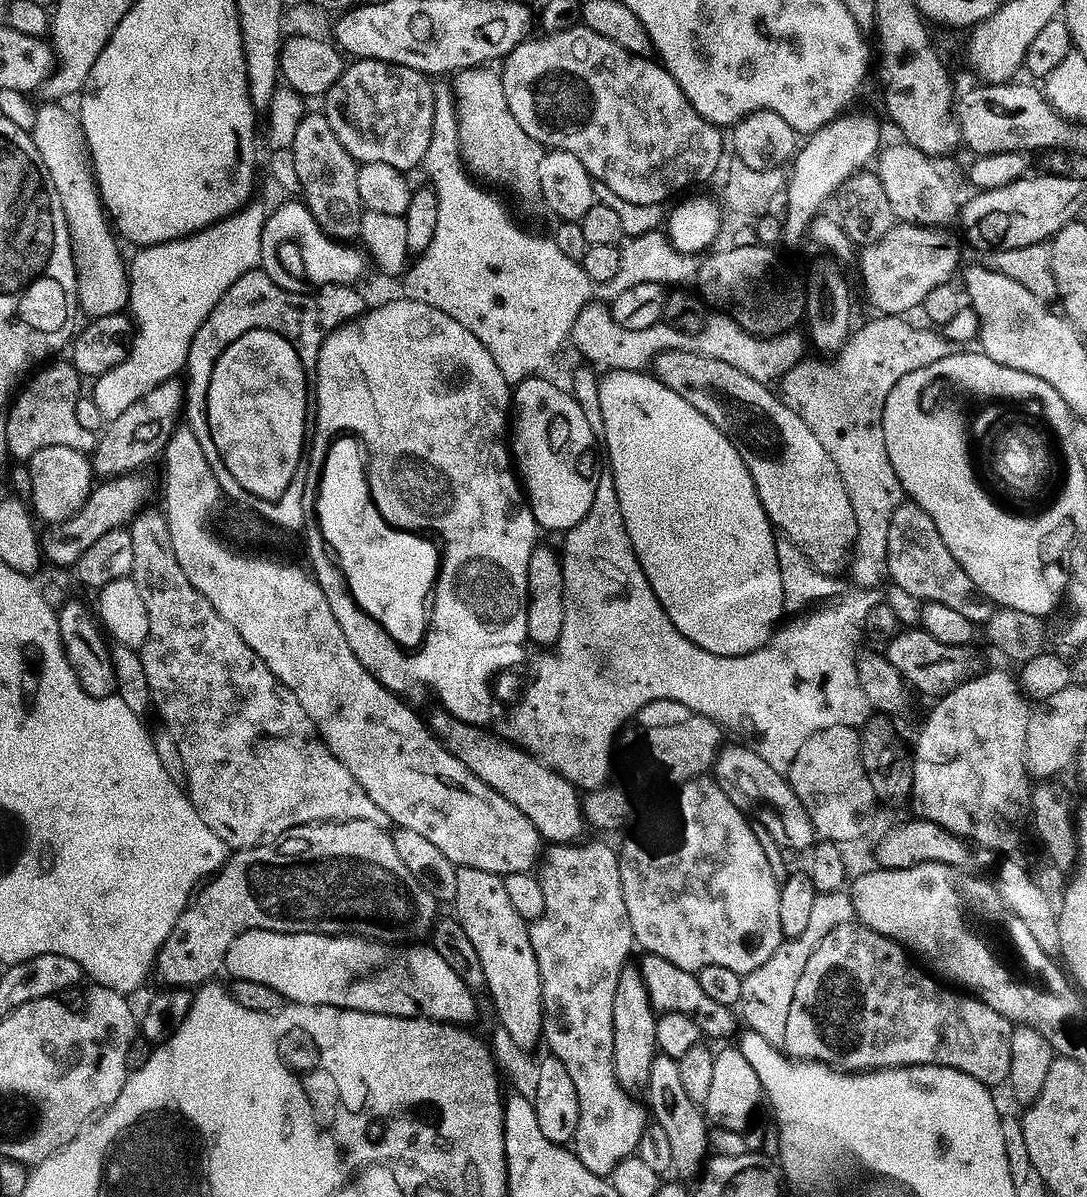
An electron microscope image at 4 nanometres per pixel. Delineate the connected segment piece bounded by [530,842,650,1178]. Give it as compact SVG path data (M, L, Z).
M554 844L543 853L542 863L538 868L540 885L546 894L546 914L542 918L531 921L531 936L534 954L537 955L538 970L541 971L542 998L544 1000L544 1023L543 1039L547 1042L548 1048L555 1059L560 1060L566 1066L566 1071L570 1073L570 1079L574 1081L574 1090L578 1090L578 1106L582 1110L582 1118L578 1122L578 1134L574 1141L574 1151L576 1157L590 1170L590 1174L598 1174L605 1178L611 1177L615 1168L624 1160L635 1157L640 1150L643 1134L650 1125L650 1116L645 1105L640 1104L629 1093L620 1087L618 1074L614 1068L614 998L618 994L618 982L623 974L626 965L629 963L628 955L632 952L632 943L638 940L638 934L632 928L630 910L624 901L624 891L622 890L622 874L620 873L620 858L617 849L611 848L608 844Z

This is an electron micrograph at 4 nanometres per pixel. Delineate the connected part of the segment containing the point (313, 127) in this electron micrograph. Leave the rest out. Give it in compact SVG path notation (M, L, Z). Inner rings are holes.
M309 111L305 115L293 136L290 151L294 160L294 170L298 170L298 182L303 203L307 204L310 214L314 214L318 226L322 226L324 233L334 240L355 241L359 237L360 223L364 221L366 211L362 198L358 194L358 174L361 165L357 164L353 156L346 154L346 148L342 146L342 142L338 142L334 130L330 130L330 122L323 111Z

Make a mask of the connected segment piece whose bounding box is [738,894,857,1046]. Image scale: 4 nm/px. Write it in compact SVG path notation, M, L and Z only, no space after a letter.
M817 895L806 931L798 938L784 940L765 964L755 965L751 974L743 977L742 998L738 1005L743 1023L749 1029L762 1034L767 1042L783 1046L786 1042L786 1026L790 1022L790 1005L794 1003L798 982L806 971L806 965L810 963L814 950L822 946L822 938L826 938L826 934L838 930L838 926L851 924L856 919L851 895Z

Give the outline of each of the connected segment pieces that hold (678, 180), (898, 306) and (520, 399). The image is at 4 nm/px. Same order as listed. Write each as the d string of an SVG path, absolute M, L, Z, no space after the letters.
M568 26L559 32L544 34L541 37L541 40L528 38L513 50L510 57L512 68L502 72L510 114L514 114L514 118L518 118L518 126L522 126L522 130L526 130L526 134L530 134L530 138L537 140L545 149L574 154L574 158L578 158L578 162L582 162L582 166L586 166L586 170L596 184L614 190L614 194L618 194L618 198L623 198L625 202L634 202L634 206L663 205L664 200L670 199L675 192L680 192L683 188L690 187L691 184L704 184L719 170L720 159L723 158L724 152L726 156L725 133L715 124L702 119L686 98L684 91L678 86L675 78L665 71L655 59L648 56L636 56L622 46L614 46L614 42L610 42L610 38L602 38L602 34L594 34L589 28L583 26L577 26L577 28Z
M897 223L889 230L885 237L882 237L877 244L865 247L859 253L860 256L860 280L864 283L864 292L868 300L877 308L877 313L886 316L903 317L904 312L912 312L921 307L930 294L930 290L949 283L953 279L956 267L960 264L960 252L944 237L943 231L934 228L925 228L919 224Z
M529 378L521 382L514 392L514 439L510 448L514 453L514 464L519 479L526 489L526 495L537 525L544 531L566 534L577 528L583 518L593 509L598 490L598 436L591 429L591 422L583 413L582 406L571 391L559 388L548 380Z

